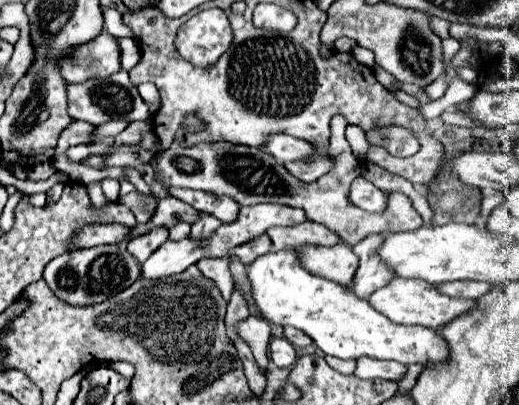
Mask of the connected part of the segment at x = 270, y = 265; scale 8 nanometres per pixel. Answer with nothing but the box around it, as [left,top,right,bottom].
[247,250,447,364]

